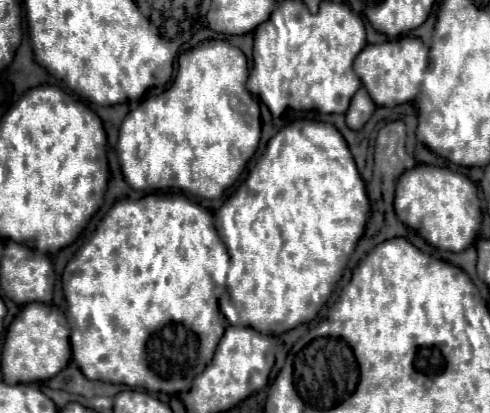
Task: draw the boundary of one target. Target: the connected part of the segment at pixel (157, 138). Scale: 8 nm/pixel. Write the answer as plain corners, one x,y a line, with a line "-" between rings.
206,40
182,52
174,82
162,94
146,98
120,126
116,152
126,182
144,192
178,188
198,198
220,198
238,180
260,142
260,108
246,90
246,80
248,60
244,52
224,40

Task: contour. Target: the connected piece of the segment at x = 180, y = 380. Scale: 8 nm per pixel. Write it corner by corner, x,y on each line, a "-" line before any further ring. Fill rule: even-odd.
146,194
140,200
118,200
108,210
106,220
100,222
100,226
96,228
94,236
78,250
78,254
66,264
66,270
64,270
64,296
80,296
80,300
66,300
68,302
66,316
70,320
70,324
80,324
80,328
70,328
72,330
70,342
72,342
74,362
84,372
84,376
90,378
90,380
123,384
130,386
130,388
146,388
150,392
166,392
166,394
186,392
190,388
192,380
212,360
216,344
220,342
220,336
224,334
228,326
232,326
228,322
226,314
224,314
224,308
228,310
230,304
234,306
232,300
252,300
252,296
230,296
228,294
228,288
226,288
228,272
230,272
230,254
228,254
228,248
226,248
226,244
222,240
222,224
220,224
218,210
212,212
202,208
200,204
192,202
186,196
162,198
162,196
156,196
156,194
-
92,296
100,296
100,318
92,318

